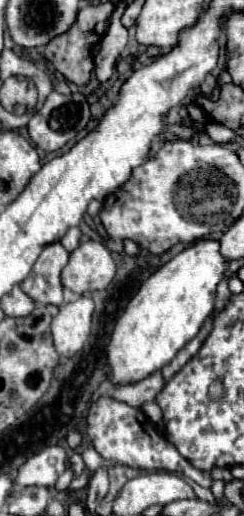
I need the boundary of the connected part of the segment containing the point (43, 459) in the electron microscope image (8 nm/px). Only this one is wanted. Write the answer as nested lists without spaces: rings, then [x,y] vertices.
[[[62,445],[46,447],[44,451],[30,457],[16,475],[16,483],[22,485],[42,485],[42,487],[54,487],[56,479],[66,471],[68,467],[68,451]]]

